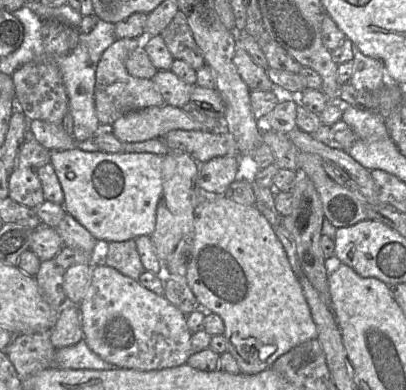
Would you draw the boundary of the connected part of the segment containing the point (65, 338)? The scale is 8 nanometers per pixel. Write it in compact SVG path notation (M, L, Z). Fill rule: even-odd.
M68 304L63 307L50 332L51 343L56 349L69 347L84 340L78 305Z

